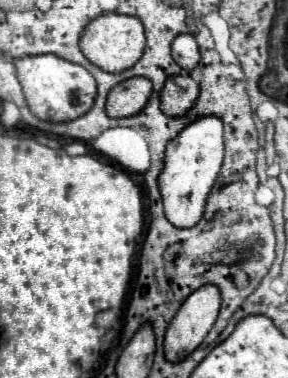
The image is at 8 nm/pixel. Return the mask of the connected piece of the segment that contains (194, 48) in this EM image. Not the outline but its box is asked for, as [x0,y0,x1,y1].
[171,34,201,72]

